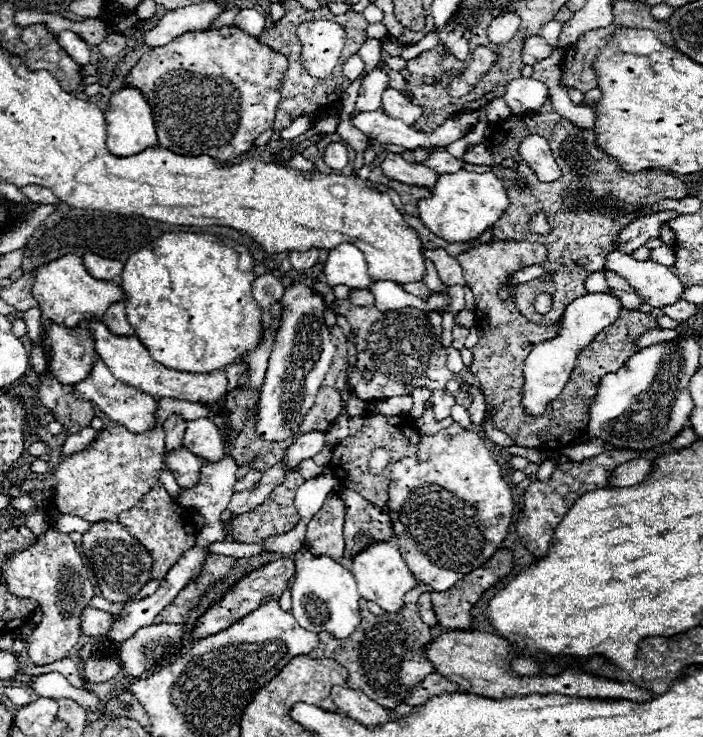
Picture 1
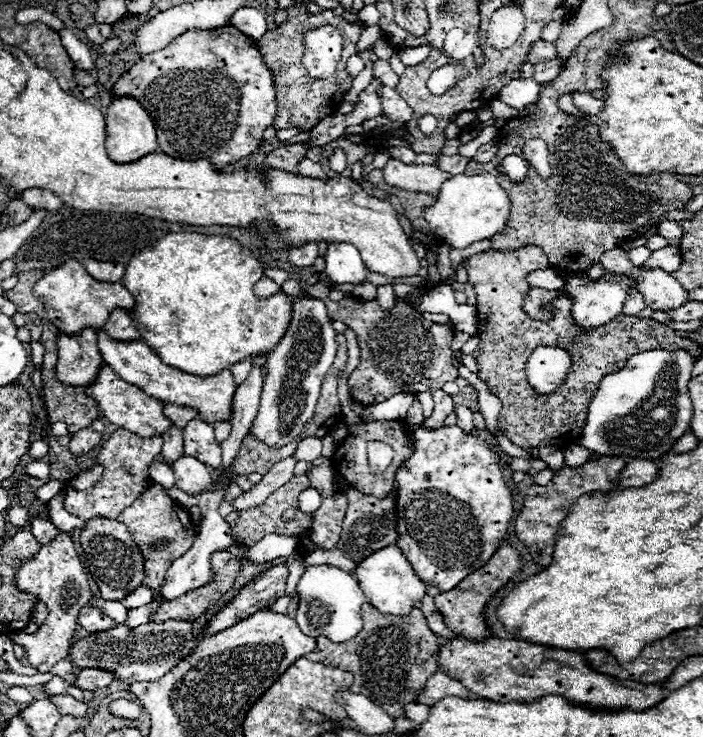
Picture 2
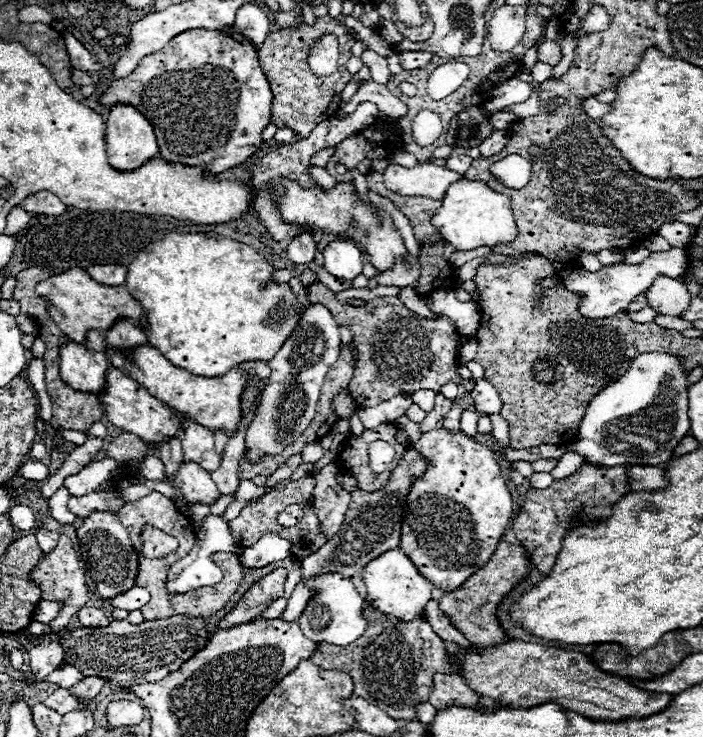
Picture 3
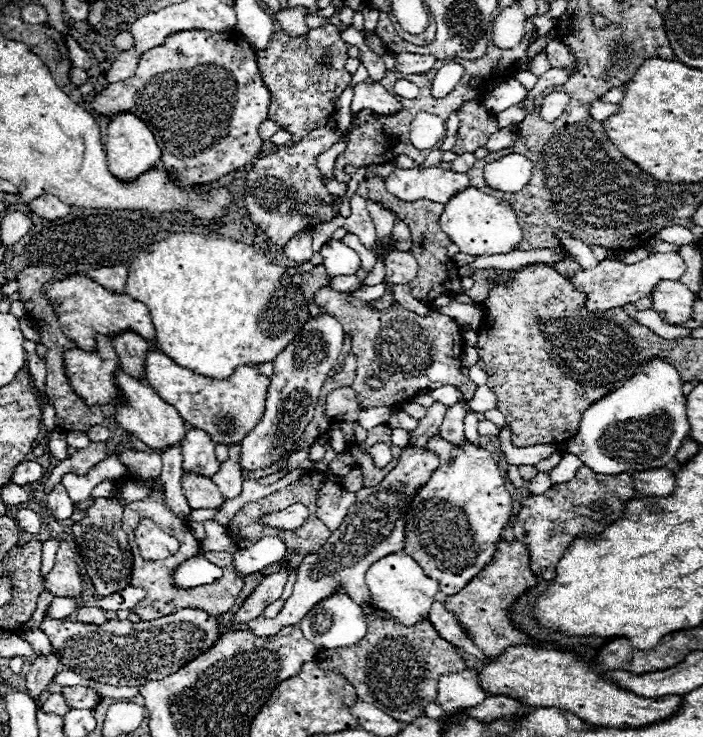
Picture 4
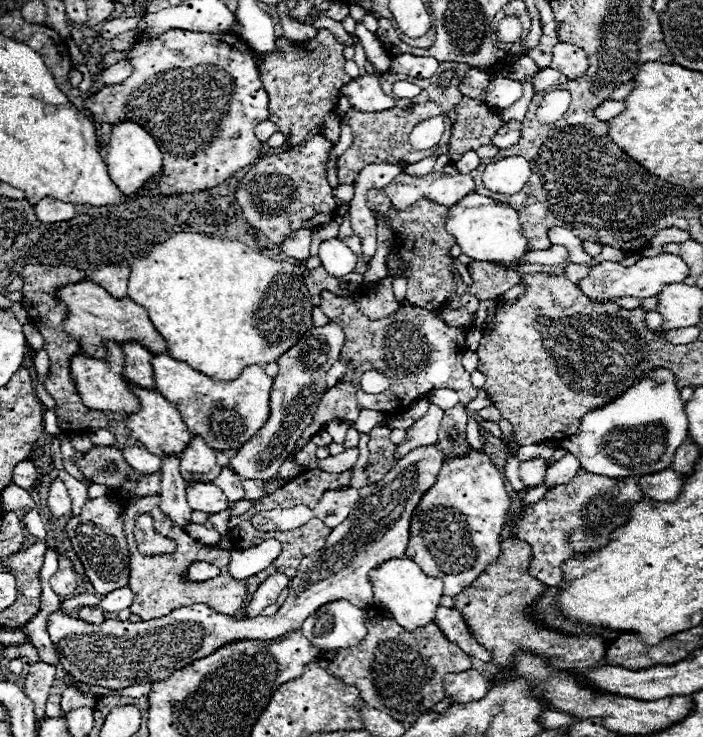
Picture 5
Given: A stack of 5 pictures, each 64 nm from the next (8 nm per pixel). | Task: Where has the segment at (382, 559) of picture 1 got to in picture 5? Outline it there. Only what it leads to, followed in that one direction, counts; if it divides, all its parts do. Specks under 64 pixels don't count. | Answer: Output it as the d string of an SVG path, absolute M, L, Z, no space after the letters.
M398 558L398 560L386 560L386 564L380 564L370 572L372 592L374 592L374 604L386 608L392 618L402 624L402 628L414 630L422 624L428 624L434 620L436 606L440 604L442 592L442 580L426 576L416 562L410 558Z

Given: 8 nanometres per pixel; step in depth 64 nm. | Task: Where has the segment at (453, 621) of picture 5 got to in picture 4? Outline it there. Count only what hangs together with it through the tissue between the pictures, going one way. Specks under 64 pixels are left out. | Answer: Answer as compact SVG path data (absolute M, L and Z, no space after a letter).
M434 602L434 604L432 604L432 610L430 610L428 620L434 624L436 632L438 632L446 642L450 642L450 644L454 644L454 646L460 646L464 652L476 656L478 660L484 660L484 658L486 658L484 652L466 636L466 632L464 632L462 626L458 624L456 616L450 614L440 602Z

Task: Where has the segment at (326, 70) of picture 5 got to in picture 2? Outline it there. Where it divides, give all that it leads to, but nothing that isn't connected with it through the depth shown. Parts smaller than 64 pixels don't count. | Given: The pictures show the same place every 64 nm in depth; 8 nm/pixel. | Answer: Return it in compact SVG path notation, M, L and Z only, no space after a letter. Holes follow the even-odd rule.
M298 5L286 8L286 14L288 14L288 20L282 26L278 26L276 30L268 30L262 36L262 40L258 40L258 48L264 54L266 66L270 70L274 70L274 90L278 96L278 112L276 112L276 120L272 126L276 130L300 126L302 132L310 132L322 118L336 112L338 102L342 100L342 94L350 88L352 78L346 74L344 66L346 66L346 60L352 54L356 54L356 44L364 30L364 24L350 24L342 16L334 16L330 10L322 10L320 14L310 14L304 6ZM320 24L334 24L344 36L344 52L342 52L338 70L334 76L330 76L326 80L310 78L306 68L302 66L302 52L304 52L302 34L304 34L304 30L320 26Z

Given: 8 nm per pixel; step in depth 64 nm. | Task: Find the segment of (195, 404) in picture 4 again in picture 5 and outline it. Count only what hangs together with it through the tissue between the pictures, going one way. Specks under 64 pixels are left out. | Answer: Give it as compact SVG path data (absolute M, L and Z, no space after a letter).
M154 354L150 364L156 378L156 390L162 392L162 396L166 396L178 412L182 412L190 432L206 438L206 444L214 450L238 450L258 428L264 426L270 414L272 378L264 374L262 366L244 368L236 380L226 382L204 376L186 362L178 362L168 354Z

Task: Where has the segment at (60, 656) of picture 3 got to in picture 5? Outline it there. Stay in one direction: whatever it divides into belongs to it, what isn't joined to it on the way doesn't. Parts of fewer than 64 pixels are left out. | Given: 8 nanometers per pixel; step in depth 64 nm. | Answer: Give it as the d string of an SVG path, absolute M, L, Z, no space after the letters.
M38 660L36 664L30 666L28 676L24 680L24 692L34 702L34 712L38 720L46 716L44 708L46 708L46 700L48 700L54 678L56 678L56 666Z

